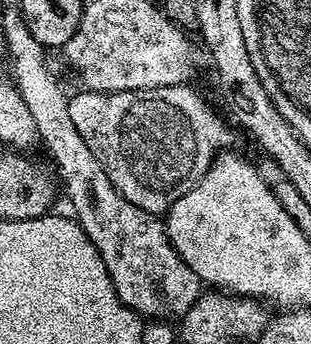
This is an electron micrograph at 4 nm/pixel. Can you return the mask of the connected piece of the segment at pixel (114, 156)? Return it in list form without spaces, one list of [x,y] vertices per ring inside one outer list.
[[[185,84],[113,94],[84,90],[80,94],[72,94],[68,99],[70,117],[79,135],[101,162],[114,188],[126,200],[153,215],[163,215],[169,206],[186,196],[186,192],[190,192],[190,188],[194,188],[194,184],[206,176],[218,155],[227,151],[232,142],[233,127],[227,121],[224,123],[190,87]]]

